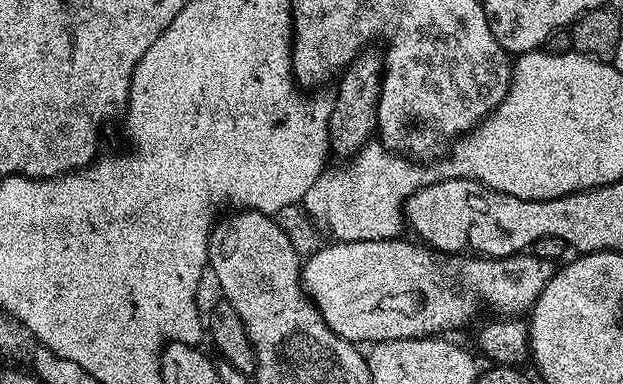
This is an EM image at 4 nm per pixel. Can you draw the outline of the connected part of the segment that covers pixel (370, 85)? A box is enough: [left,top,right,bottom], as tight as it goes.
[330,50,383,158]

